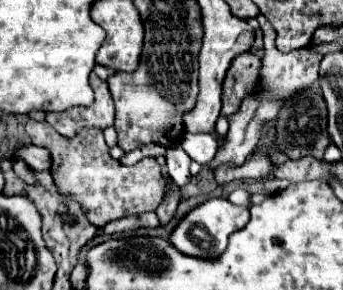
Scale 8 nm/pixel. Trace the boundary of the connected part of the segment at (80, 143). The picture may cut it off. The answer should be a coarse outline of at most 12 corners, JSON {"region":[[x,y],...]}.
{"region":[[28,119],[52,157],[58,191],[104,227],[154,211],[166,179],[156,159],[122,165],[100,129],[58,135]]}

